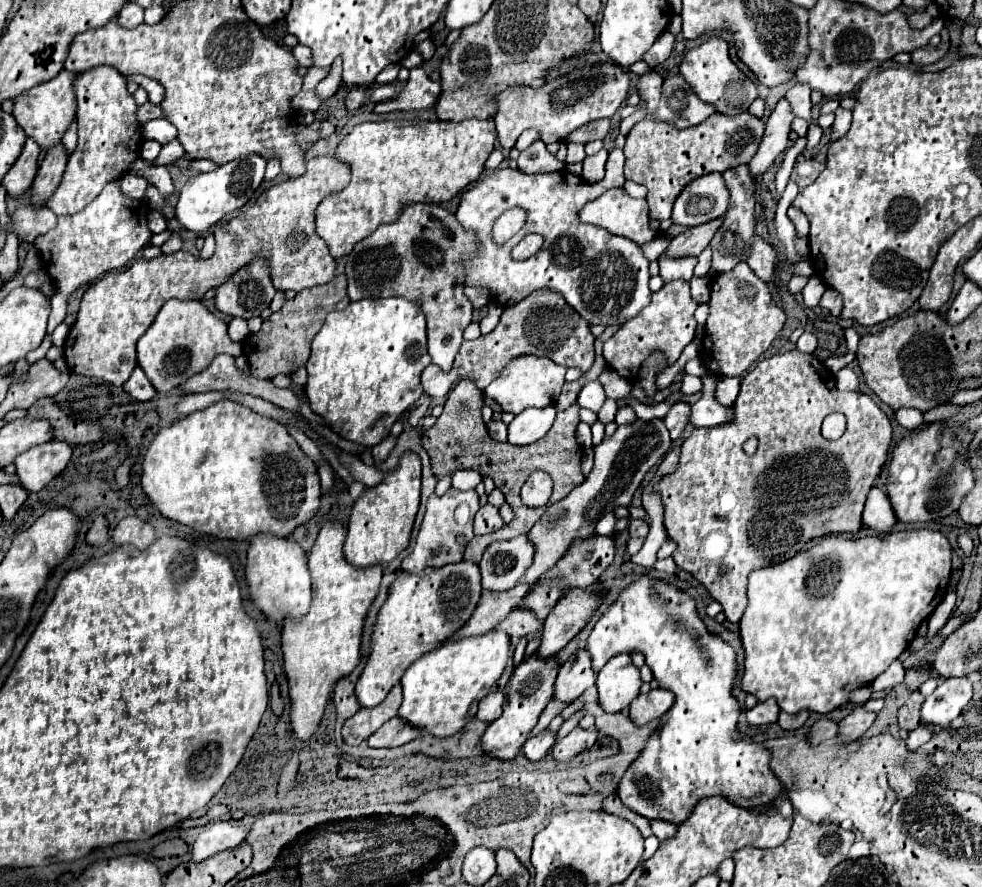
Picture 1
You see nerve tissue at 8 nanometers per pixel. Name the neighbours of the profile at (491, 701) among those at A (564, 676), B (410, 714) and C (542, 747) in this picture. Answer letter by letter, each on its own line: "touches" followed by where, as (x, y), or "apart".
A: apart
B: touches (480, 701)
C: apart

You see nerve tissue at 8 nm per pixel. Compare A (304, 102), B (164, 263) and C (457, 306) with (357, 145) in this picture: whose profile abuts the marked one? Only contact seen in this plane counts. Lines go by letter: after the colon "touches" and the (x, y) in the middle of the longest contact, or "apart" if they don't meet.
A: apart
B: touches (326, 198)
C: touches (391, 222)

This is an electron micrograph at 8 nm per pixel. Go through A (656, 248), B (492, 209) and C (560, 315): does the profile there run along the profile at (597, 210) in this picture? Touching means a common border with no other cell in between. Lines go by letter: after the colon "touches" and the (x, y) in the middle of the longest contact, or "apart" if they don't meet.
A: touches (651, 240)
B: touches (600, 226)
C: apart

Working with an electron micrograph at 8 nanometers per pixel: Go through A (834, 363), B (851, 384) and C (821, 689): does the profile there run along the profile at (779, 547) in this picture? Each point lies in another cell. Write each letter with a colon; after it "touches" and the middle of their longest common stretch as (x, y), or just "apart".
A: touches (827, 368)
B: touches (839, 389)
C: touches (768, 566)

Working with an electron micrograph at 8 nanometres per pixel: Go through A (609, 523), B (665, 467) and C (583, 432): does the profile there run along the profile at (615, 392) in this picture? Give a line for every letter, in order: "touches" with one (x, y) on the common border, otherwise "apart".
A: apart
B: apart
C: apart

